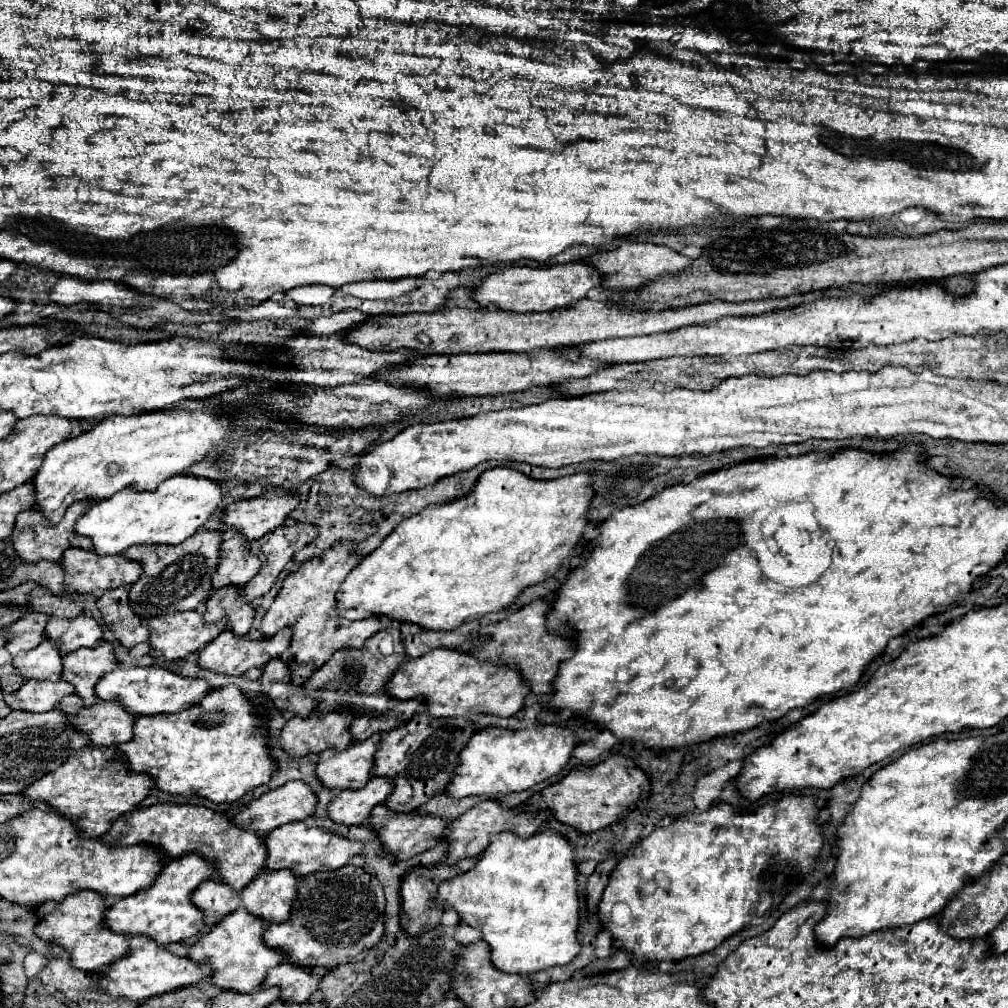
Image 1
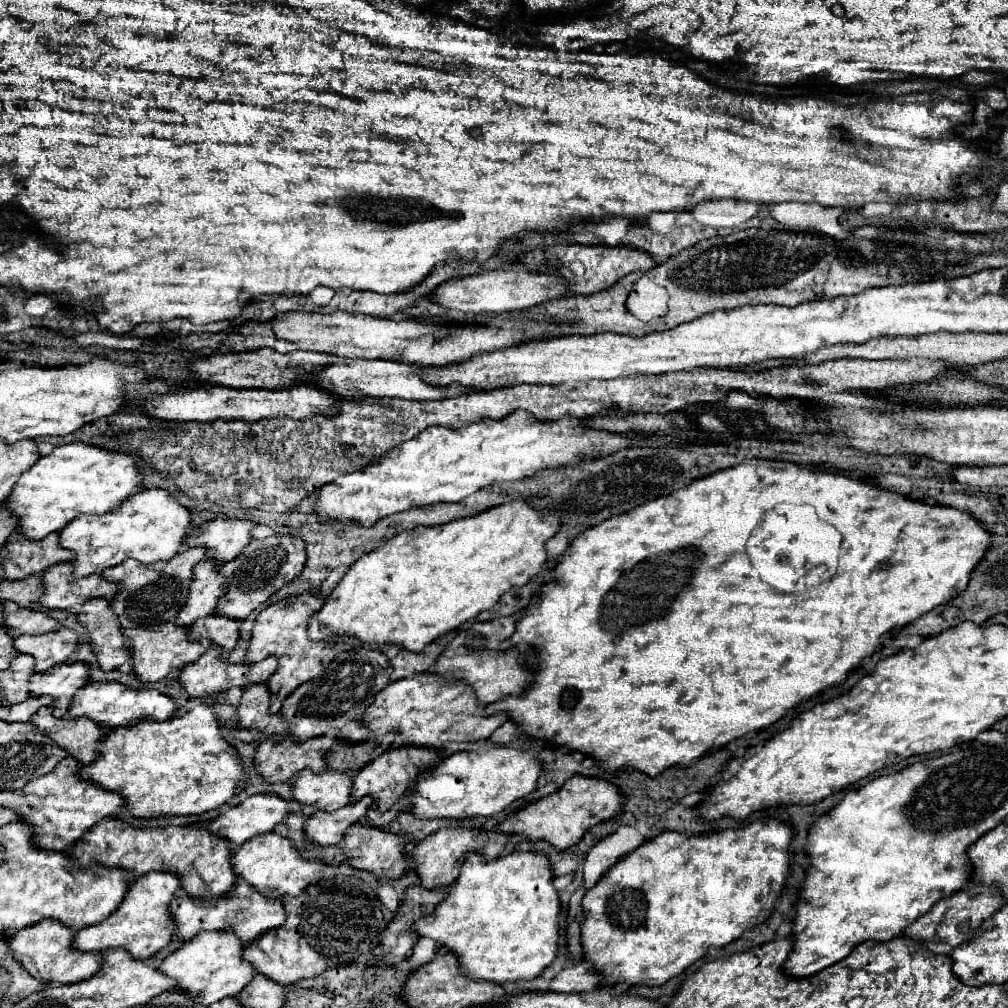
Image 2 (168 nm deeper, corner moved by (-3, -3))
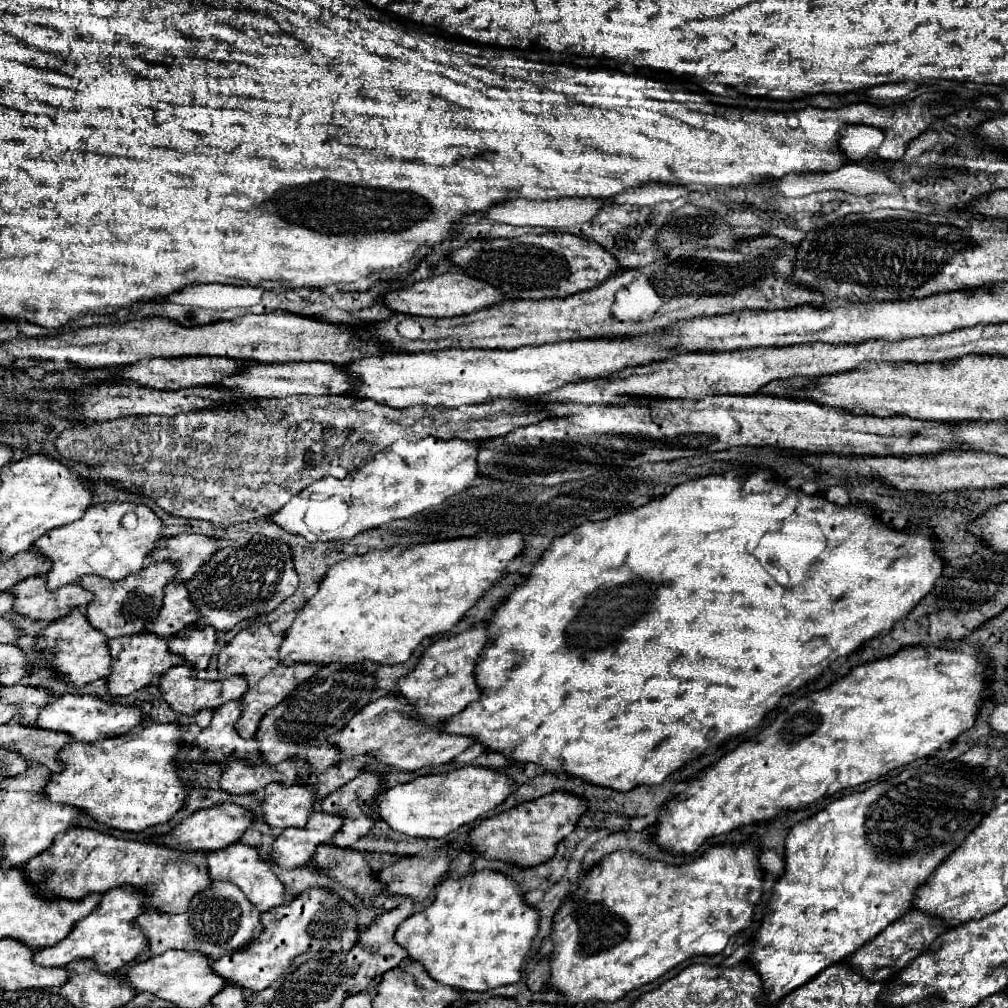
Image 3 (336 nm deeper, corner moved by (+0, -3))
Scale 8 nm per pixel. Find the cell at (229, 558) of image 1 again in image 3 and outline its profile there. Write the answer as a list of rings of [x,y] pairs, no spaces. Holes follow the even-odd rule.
[[[171,581],[163,591],[165,591],[163,607],[161,607],[157,619],[151,621],[149,627],[145,627],[145,631],[169,637],[169,635],[177,635],[185,627],[193,625],[197,621],[197,611],[189,603],[189,593],[185,591],[183,583]]]

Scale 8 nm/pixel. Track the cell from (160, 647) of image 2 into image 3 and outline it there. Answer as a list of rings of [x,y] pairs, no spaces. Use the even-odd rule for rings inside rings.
[[[137,633],[137,635],[113,639],[113,641],[109,641],[109,651],[113,657],[111,673],[107,677],[107,689],[109,689],[111,697],[125,697],[147,685],[157,685],[157,677],[163,671],[167,671],[169,667],[185,665],[185,661],[179,655],[169,653],[167,639],[153,635],[153,633]]]

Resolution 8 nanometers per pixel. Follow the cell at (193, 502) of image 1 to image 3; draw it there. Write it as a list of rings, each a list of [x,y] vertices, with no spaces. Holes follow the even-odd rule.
[[[97,503],[69,527],[45,533],[31,551],[53,563],[47,573],[47,589],[57,591],[63,585],[75,583],[83,575],[97,575],[109,581],[121,581],[149,565],[149,551],[161,539],[163,523],[145,505],[131,503]]]

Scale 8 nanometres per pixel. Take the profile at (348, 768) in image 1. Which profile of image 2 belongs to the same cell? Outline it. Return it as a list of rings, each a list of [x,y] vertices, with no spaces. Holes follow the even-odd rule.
[[[302,769],[292,777],[294,799],[304,803],[306,813],[336,811],[352,803],[352,793],[350,793],[352,785],[354,785],[354,771],[350,769],[348,771],[324,769],[320,773]]]

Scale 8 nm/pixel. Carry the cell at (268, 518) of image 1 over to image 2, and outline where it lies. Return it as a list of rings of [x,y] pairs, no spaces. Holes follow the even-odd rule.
[[[218,517],[202,527],[194,527],[188,535],[188,547],[206,547],[208,557],[218,563],[232,561],[252,541],[250,531],[256,527],[254,521]]]

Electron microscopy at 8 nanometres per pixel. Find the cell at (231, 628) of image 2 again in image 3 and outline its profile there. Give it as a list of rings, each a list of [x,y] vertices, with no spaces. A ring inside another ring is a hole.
[[[187,627],[185,631],[173,635],[169,639],[169,651],[173,655],[181,655],[193,669],[205,669],[209,659],[217,647],[215,629],[195,629]]]

